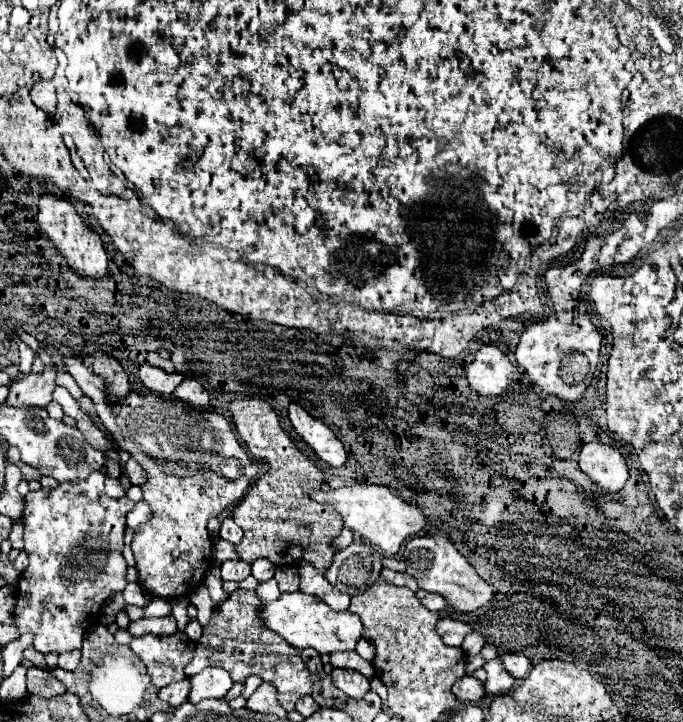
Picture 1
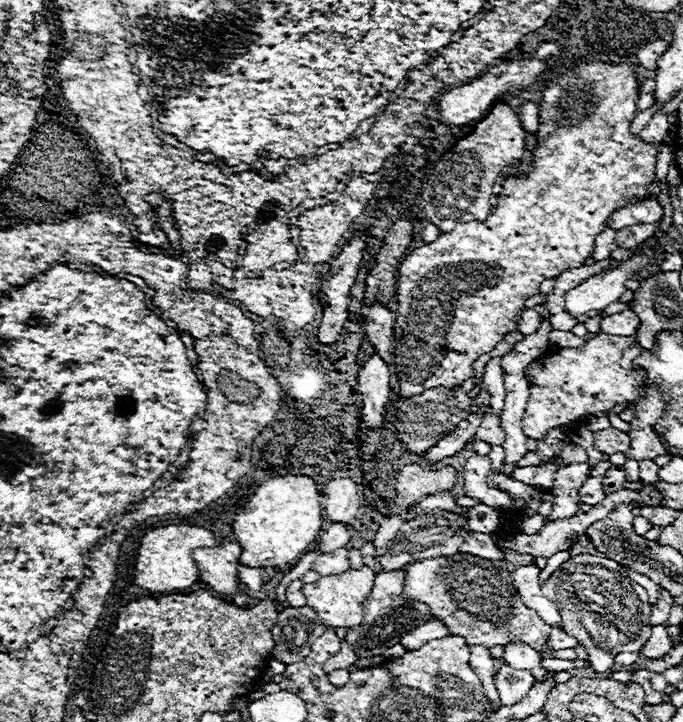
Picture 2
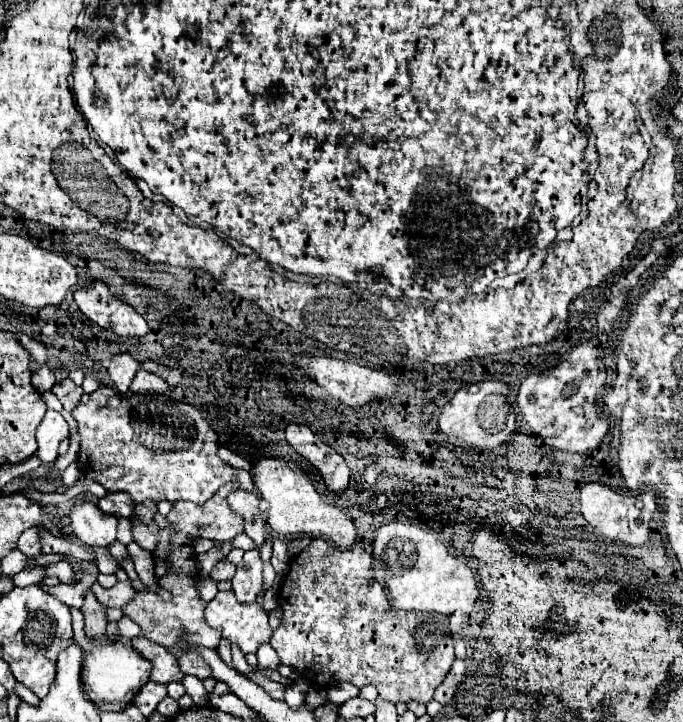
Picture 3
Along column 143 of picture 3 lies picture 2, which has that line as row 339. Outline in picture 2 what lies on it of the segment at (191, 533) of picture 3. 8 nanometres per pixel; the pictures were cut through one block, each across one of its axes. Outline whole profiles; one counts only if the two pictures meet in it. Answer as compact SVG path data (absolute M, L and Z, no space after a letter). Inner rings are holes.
M598 332L592 340L578 348L556 348L542 354L528 368L530 402L522 420L524 434L540 440L548 428L572 426L594 412L608 412L616 404L638 398L634 384L644 382L640 370L624 370L620 366L622 352L636 342L626 336L608 336Z

